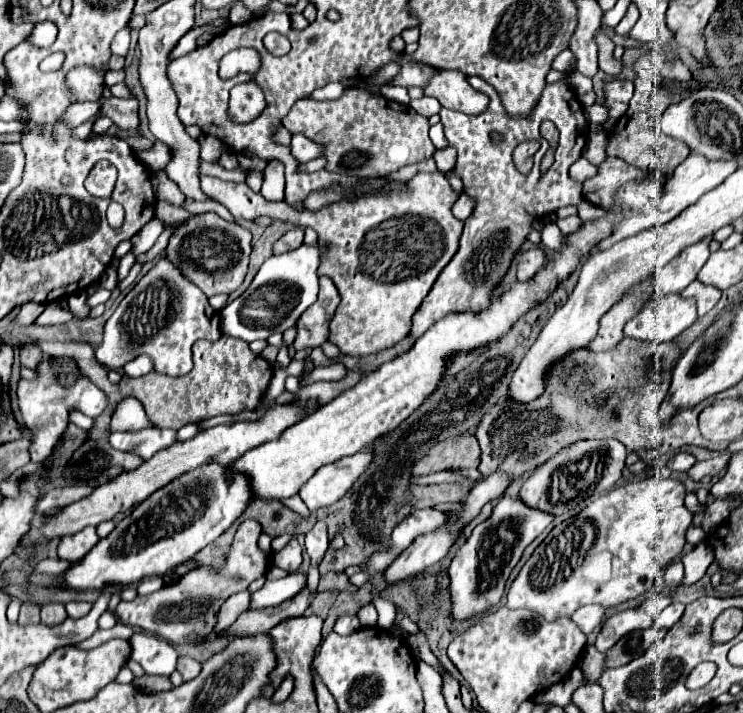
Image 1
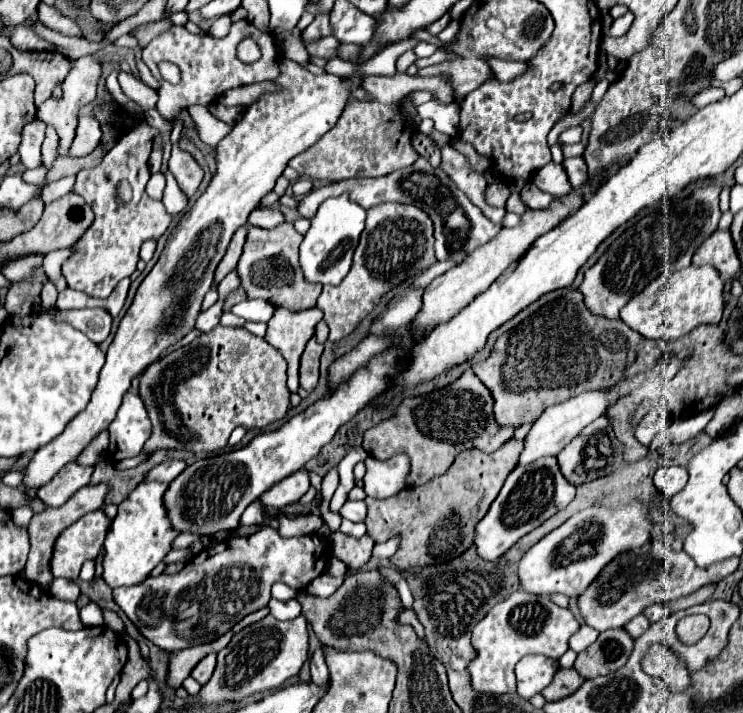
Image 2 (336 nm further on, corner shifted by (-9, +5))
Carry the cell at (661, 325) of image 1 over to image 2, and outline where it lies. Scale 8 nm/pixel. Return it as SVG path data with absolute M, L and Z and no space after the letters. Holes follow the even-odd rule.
M689 266L679 272L661 274L643 292L633 296L621 310L621 320L645 338L661 338L665 342L679 340L699 324L717 324L723 316L725 282L711 266Z

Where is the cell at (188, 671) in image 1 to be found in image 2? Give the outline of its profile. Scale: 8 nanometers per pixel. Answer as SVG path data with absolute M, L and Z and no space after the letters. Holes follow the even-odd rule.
M209 654L209 656L205 656L205 658L193 668L191 676L193 676L199 684L207 684L209 678L211 678L211 674L213 674L213 668L215 668L215 654Z

